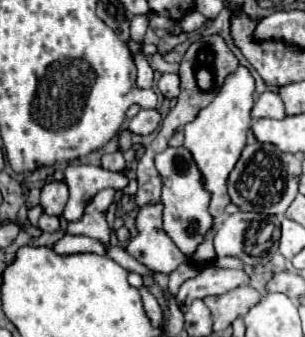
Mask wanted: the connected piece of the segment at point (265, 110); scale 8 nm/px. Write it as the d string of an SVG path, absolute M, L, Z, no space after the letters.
M265 90L257 98L257 102L251 110L251 116L253 116L253 120L265 118L265 116L267 118L285 118L285 108L283 108L283 102L281 102L279 94L271 92L271 90Z

